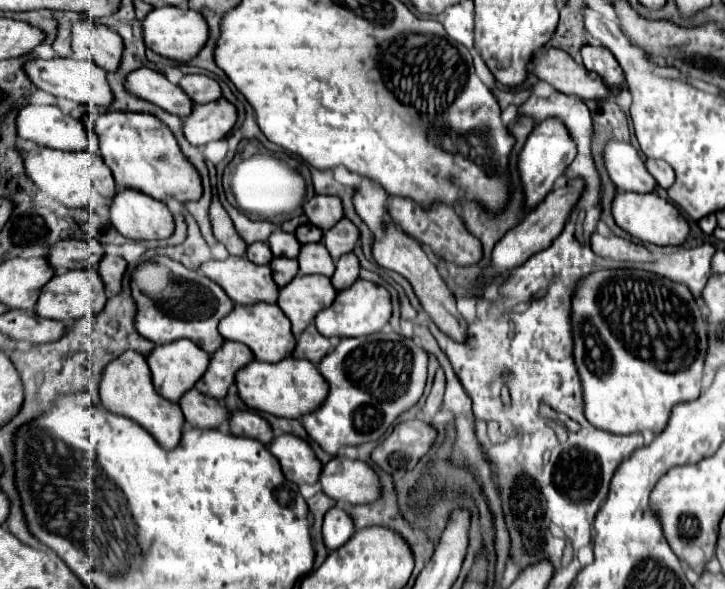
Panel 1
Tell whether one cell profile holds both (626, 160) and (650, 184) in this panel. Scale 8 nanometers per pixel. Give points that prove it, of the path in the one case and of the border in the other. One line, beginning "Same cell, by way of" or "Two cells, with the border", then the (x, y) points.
Same cell, by way of (640, 168)

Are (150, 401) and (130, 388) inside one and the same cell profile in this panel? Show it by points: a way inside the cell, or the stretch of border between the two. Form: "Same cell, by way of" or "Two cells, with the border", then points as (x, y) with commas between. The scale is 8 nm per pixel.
Same cell, by way of (135, 400)

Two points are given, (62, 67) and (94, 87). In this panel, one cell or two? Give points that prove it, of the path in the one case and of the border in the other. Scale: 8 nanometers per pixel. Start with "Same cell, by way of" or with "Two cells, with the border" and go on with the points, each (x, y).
Same cell, by way of (71, 77), (96, 82)

